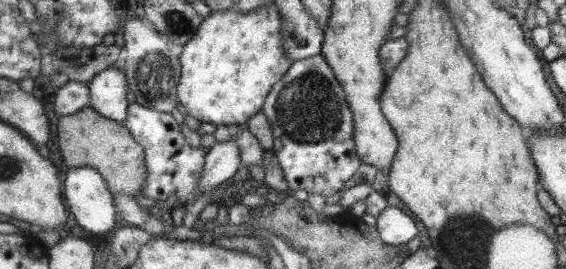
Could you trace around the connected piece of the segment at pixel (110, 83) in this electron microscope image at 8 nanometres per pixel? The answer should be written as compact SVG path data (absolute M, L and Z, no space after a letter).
M114 67L98 72L89 82L90 106L101 116L109 120L123 123L127 108L128 81L123 76L123 71Z

